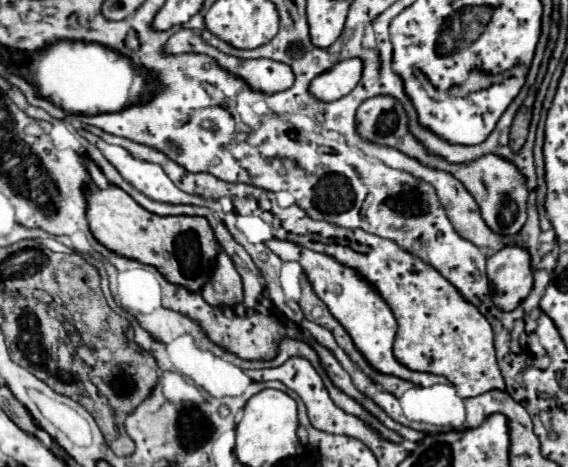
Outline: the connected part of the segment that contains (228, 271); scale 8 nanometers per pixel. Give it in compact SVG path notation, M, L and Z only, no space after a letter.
M219 251L213 279L203 287L201 293L211 307L235 307L243 301L241 275L237 273L233 261L225 255L225 251Z

